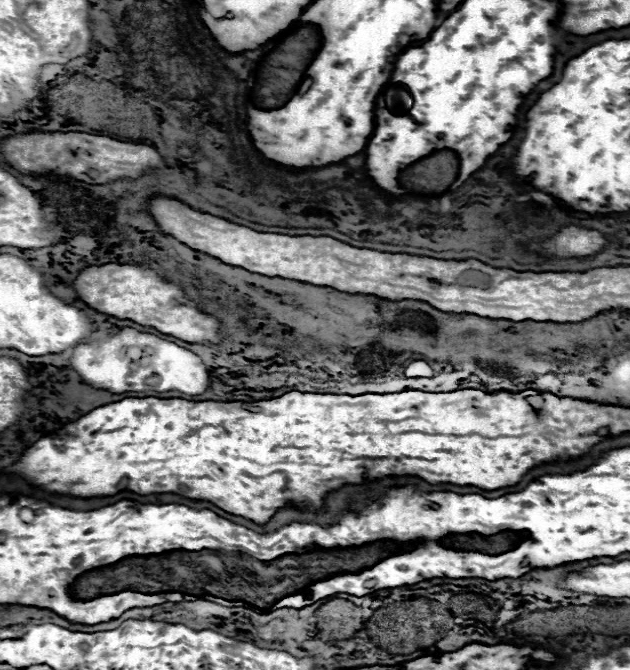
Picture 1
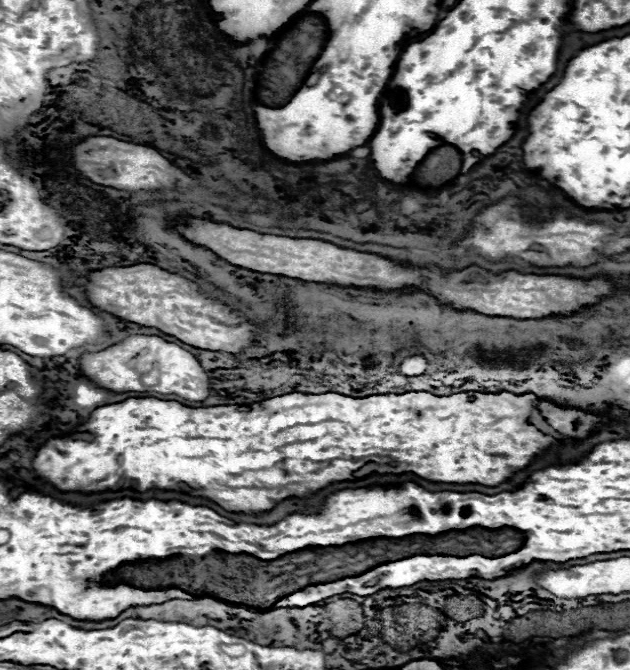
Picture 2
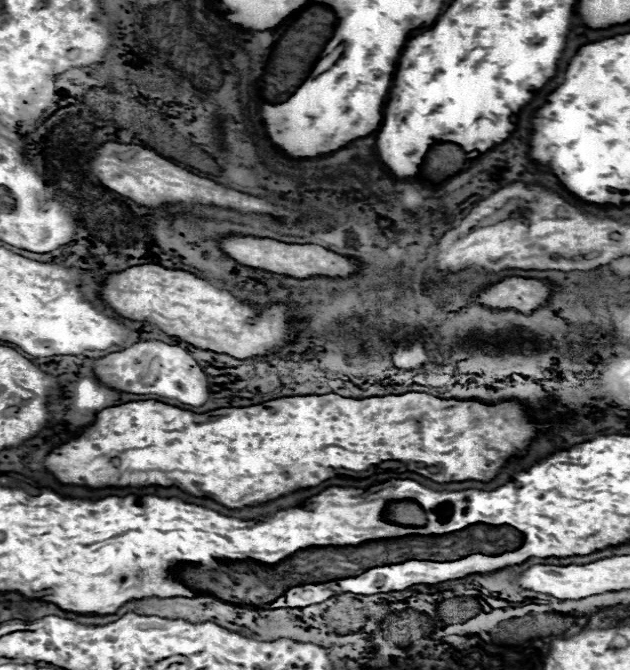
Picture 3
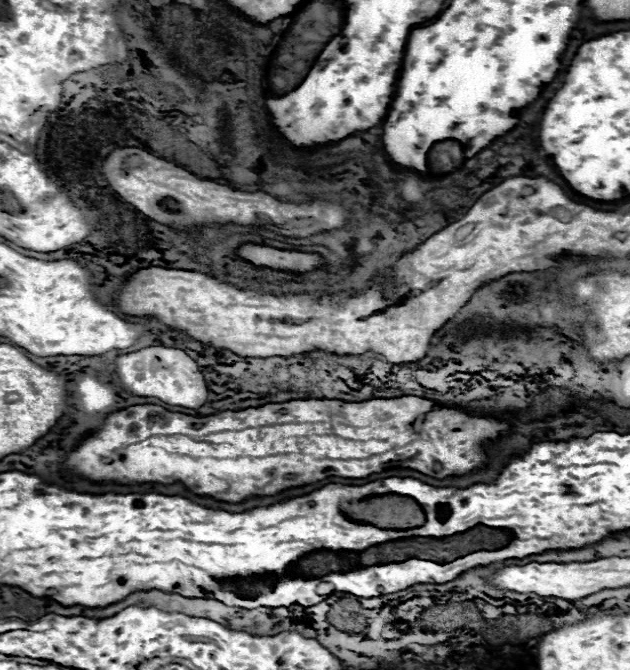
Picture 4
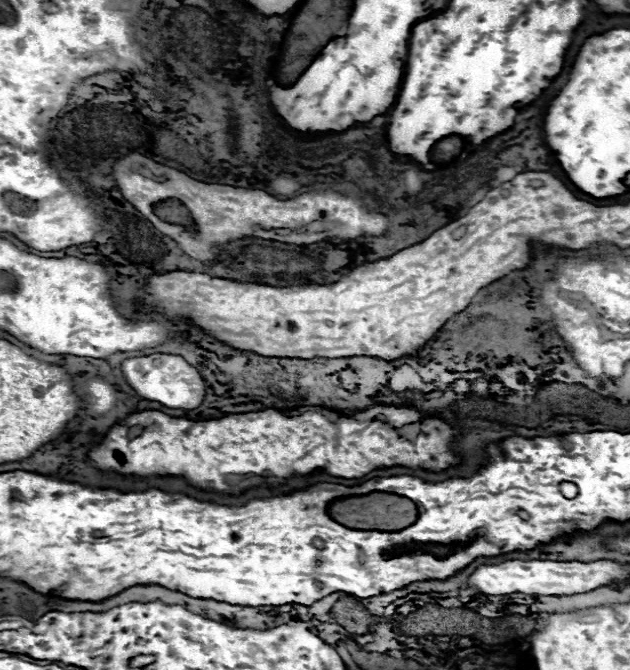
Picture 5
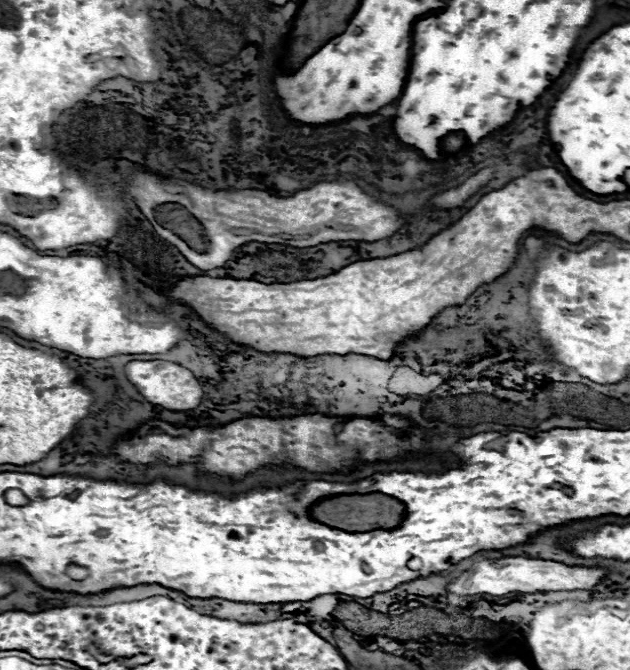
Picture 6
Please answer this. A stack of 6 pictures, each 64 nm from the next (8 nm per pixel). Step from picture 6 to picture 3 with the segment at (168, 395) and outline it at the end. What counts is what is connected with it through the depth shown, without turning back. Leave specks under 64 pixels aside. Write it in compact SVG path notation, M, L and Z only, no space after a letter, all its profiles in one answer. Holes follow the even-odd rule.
M138 342L122 352L112 352L96 362L96 376L112 388L132 394L158 394L182 404L202 406L208 400L208 382L200 364L180 346L164 342Z

